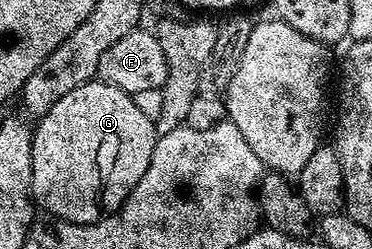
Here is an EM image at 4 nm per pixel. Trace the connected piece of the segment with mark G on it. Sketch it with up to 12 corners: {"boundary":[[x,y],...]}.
{"boundary":[[92,79],[31,138],[31,195],[60,222],[121,208],[152,114]]}

